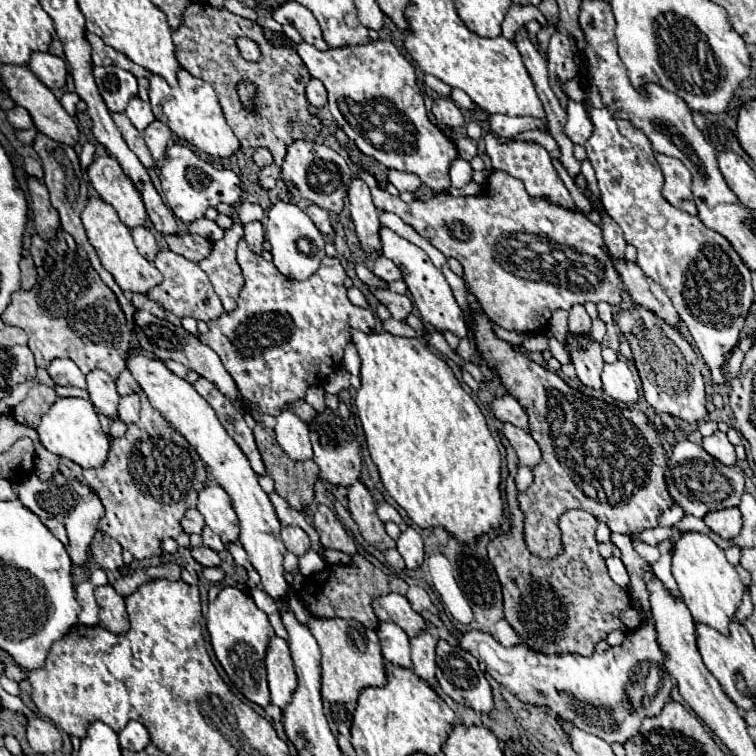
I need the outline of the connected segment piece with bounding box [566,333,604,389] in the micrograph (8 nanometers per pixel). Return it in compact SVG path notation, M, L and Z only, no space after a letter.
M568 333L566 347L570 349L572 365L576 367L576 375L580 377L580 381L586 387L602 389L604 361L602 361L602 347L600 347L600 343L596 343L596 341L588 343L586 351L578 351L578 349L572 349L572 347L576 347L576 337L572 333Z

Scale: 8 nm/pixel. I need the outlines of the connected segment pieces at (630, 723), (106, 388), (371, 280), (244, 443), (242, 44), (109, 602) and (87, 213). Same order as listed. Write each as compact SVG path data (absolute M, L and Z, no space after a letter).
M650 623L630 631L622 645L590 657L574 653L544 655L526 645L508 649L482 631L468 631L458 643L482 661L486 671L520 701L548 709L560 721L572 723L608 743L626 743L638 731L642 719L660 715L664 703L670 701L672 677L664 669L664 655L656 645L656 631Z
M92 369L86 375L86 383L88 383L88 393L90 393L90 401L94 403L94 407L108 415L114 417L116 415L116 407L118 407L118 391L114 385L114 379L104 373L102 369Z
M356 265L356 275L358 275L358 279L360 281L364 281L364 283L368 283L368 285L376 285L376 287L386 287L386 283L384 281L380 281L368 267L364 267L364 265Z
M198 379L194 383L194 389L212 405L212 409L216 411L222 427L228 431L228 435L238 443L238 447L244 451L244 455L248 457L252 469L258 473L258 475L266 475L266 469L264 469L264 463L260 459L260 453L254 445L254 435L252 435L252 429L246 425L244 421L244 415L240 409L236 409L232 405L232 401L228 397L224 397L216 385L212 385L210 381L206 379Z
M238 37L238 39L236 39L236 47L238 47L240 55L242 55L246 61L250 61L250 63L258 63L258 61L262 59L262 51L260 51L258 43L254 43L254 41L248 39L248 37Z
M112 585L96 587L96 603L100 607L100 625L110 633L126 633L130 629L124 599L114 591Z
M98 197L88 199L88 205L82 213L82 223L84 223L86 235L88 235L88 243L94 247L100 263L114 277L114 281L118 283L118 287L122 291L132 291L132 293L146 295L146 293L150 293L152 287L156 287L162 281L162 273L154 267L154 263L150 263L148 259L144 259L138 253L138 249L132 241L130 229L118 219L116 211L108 203L104 203Z

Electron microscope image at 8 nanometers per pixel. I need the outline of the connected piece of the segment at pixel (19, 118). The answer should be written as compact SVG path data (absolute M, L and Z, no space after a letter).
M14 107L6 115L8 115L8 123L14 129L32 129L34 127L34 123L32 123L32 119L24 107Z

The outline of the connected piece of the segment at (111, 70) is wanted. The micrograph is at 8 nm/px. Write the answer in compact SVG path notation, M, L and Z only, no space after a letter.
M94 67L92 71L98 91L110 113L124 113L128 101L138 95L136 77L120 67Z

